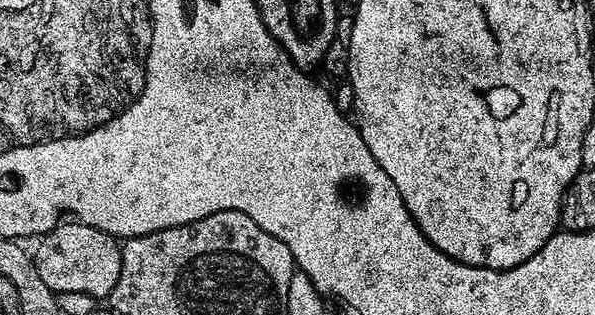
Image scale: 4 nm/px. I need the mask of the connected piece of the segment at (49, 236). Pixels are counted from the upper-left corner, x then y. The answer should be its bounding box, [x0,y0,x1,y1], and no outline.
[31,221,121,299]

